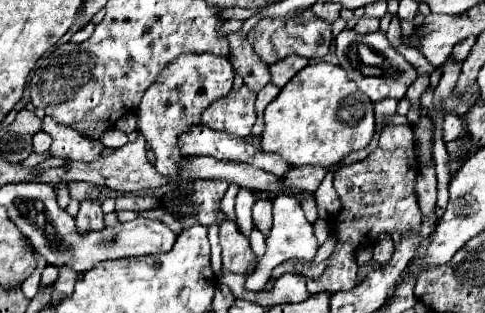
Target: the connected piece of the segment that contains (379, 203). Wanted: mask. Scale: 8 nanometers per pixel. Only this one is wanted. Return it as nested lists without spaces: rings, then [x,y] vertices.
[[[389,124],[383,128],[379,146],[365,160],[355,162],[351,166],[343,166],[335,172],[333,186],[341,198],[343,210],[335,220],[335,236],[339,240],[335,252],[331,254],[331,264],[319,278],[307,278],[307,288],[311,294],[329,292],[335,294],[339,290],[351,290],[355,286],[357,262],[355,252],[363,246],[369,246],[377,240],[379,234],[405,234],[409,230],[417,230],[421,226],[421,212],[415,196],[415,178],[417,178],[417,162],[413,148],[413,128],[411,126],[395,126]]]

